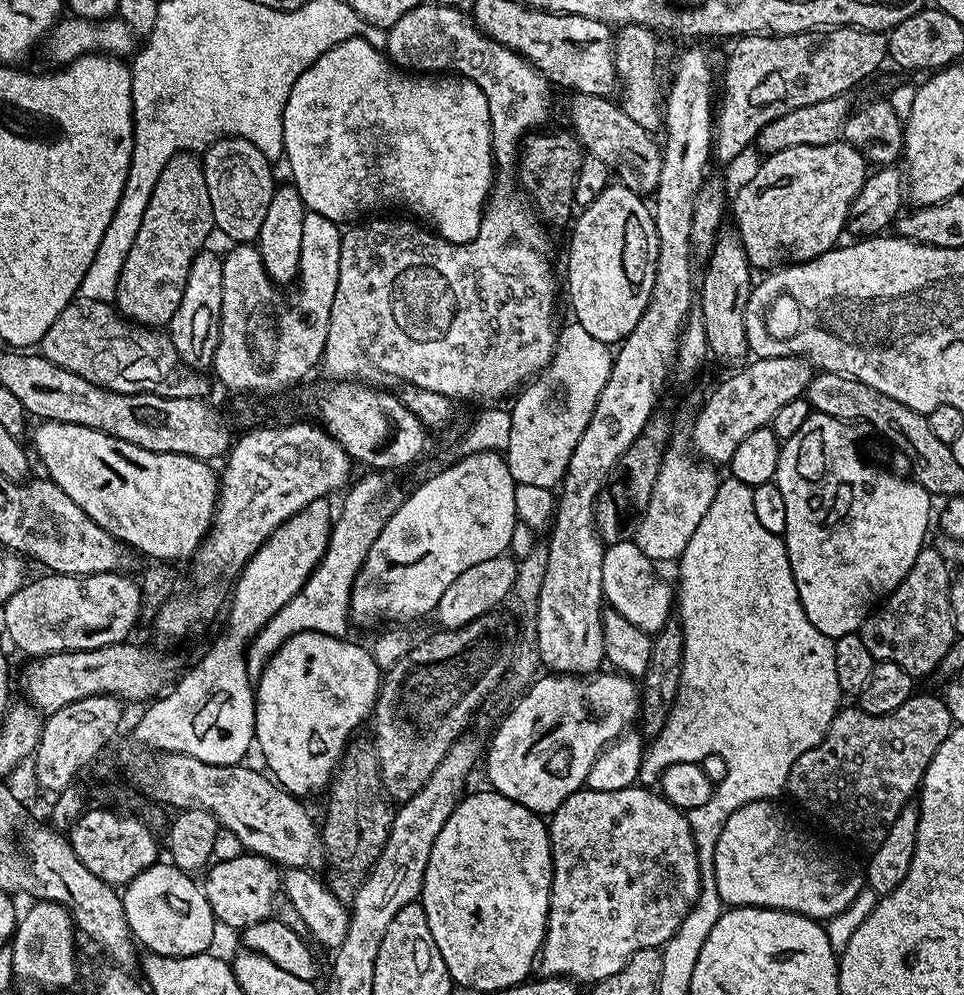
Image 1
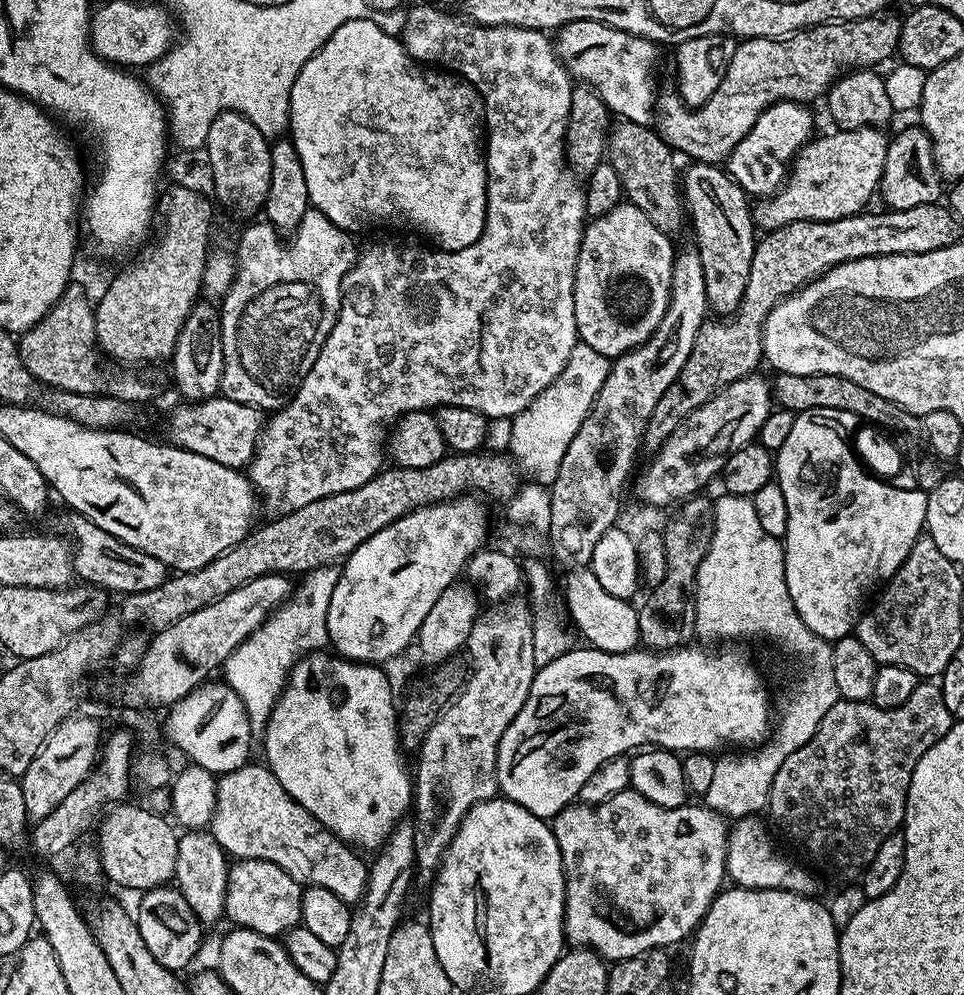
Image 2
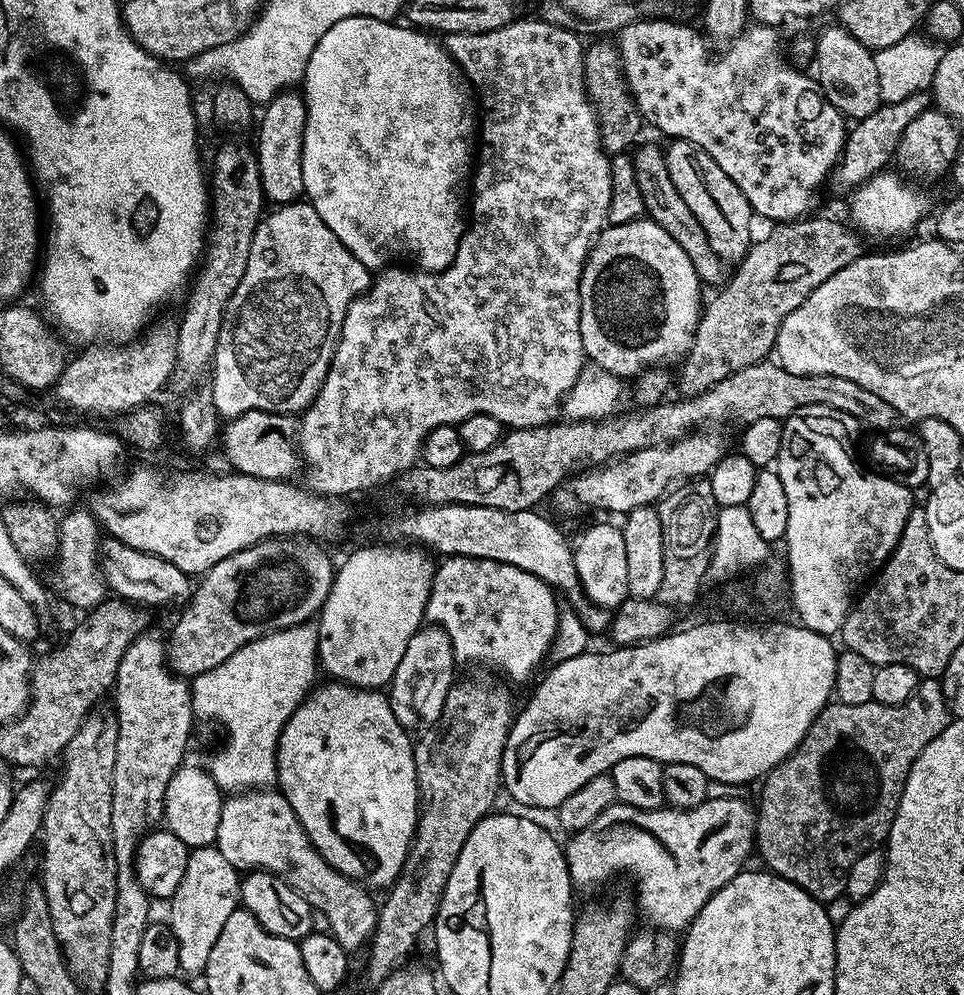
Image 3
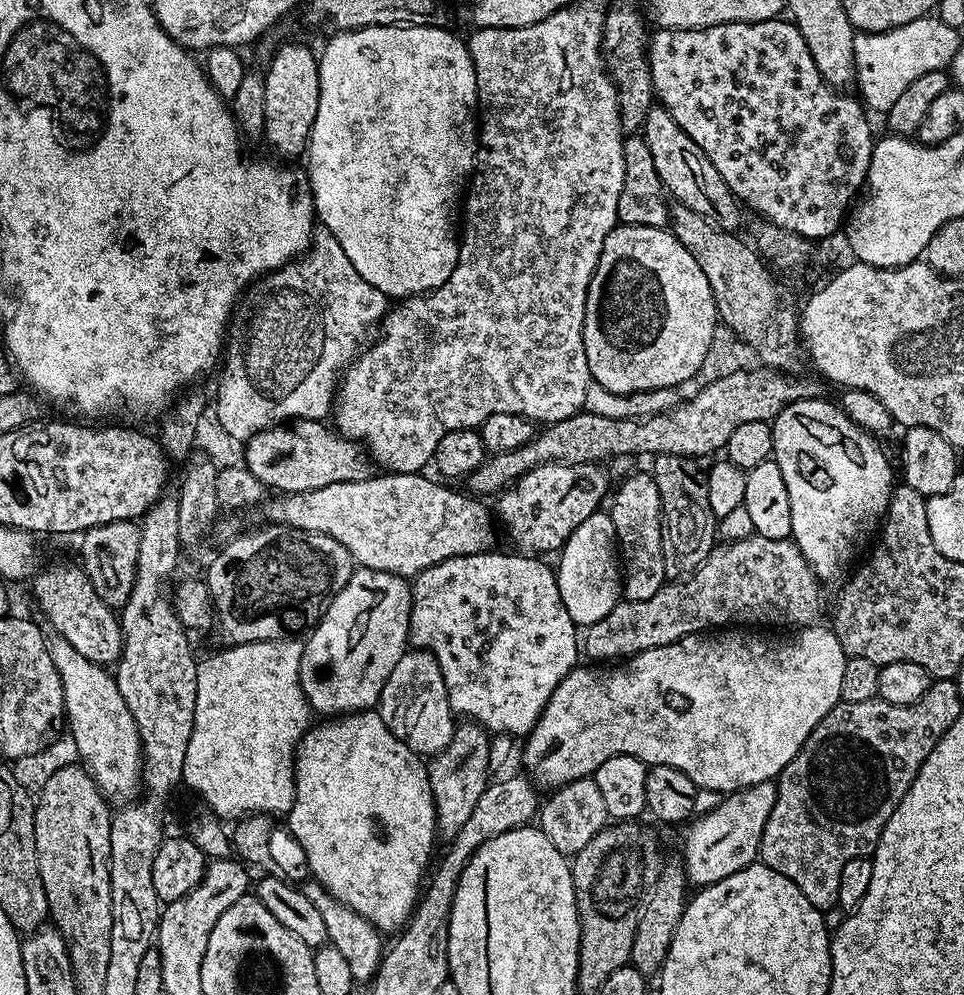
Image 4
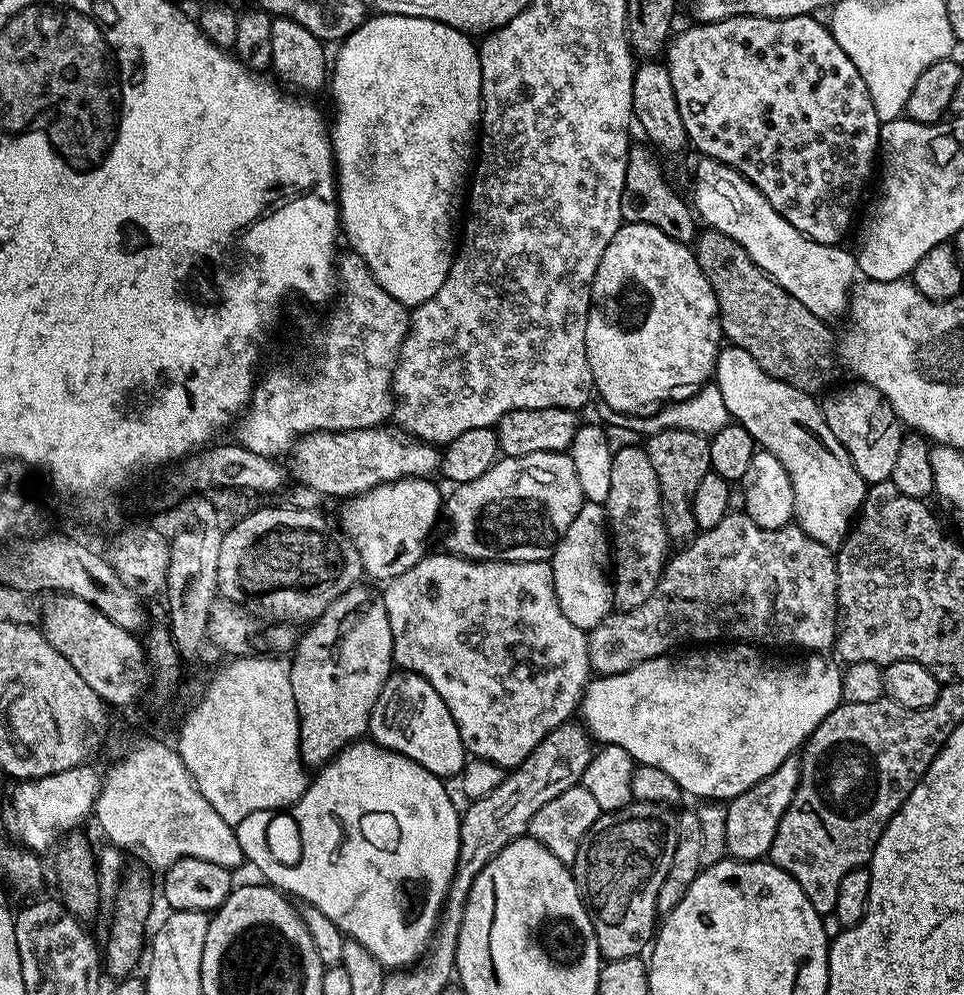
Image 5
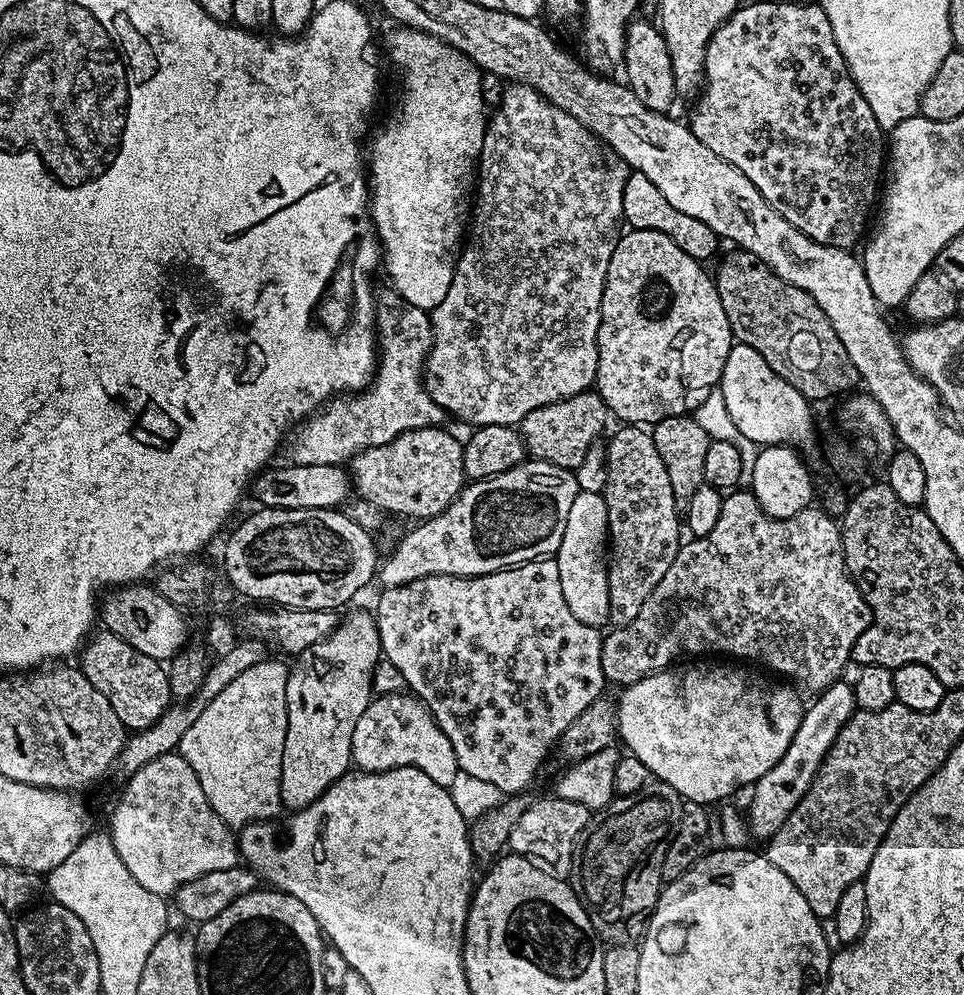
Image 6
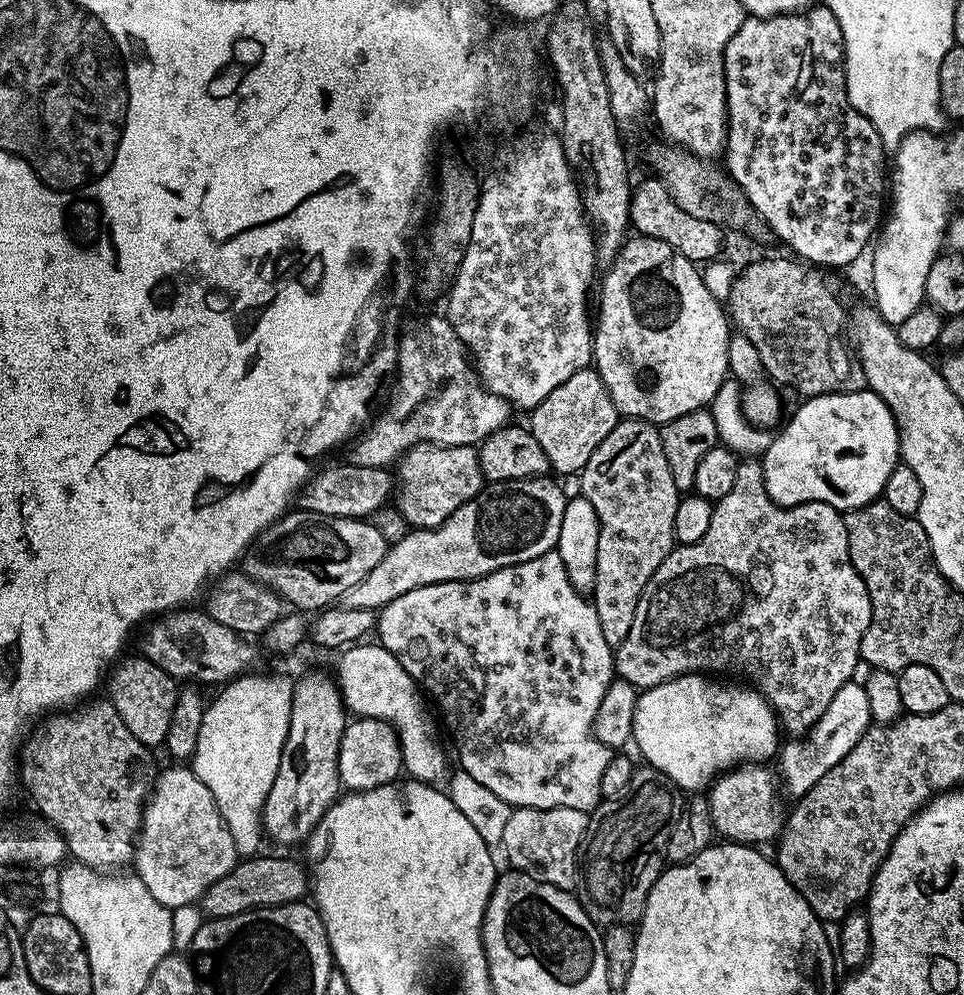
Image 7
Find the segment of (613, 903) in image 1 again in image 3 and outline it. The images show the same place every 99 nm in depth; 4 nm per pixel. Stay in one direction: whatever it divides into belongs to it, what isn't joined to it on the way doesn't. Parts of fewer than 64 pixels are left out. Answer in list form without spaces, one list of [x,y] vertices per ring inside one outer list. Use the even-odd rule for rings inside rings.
[[[735,794],[712,796],[702,806],[674,808],[665,806],[642,810],[629,804],[614,803],[590,826],[581,832],[571,833],[563,845],[564,857],[568,863],[568,873],[577,889],[592,888],[604,884],[615,872],[625,872],[636,879],[635,903],[638,912],[645,916],[653,928],[665,930],[687,929],[692,919],[706,906],[706,902],[726,882],[730,882],[745,867],[748,855],[753,855],[756,838],[756,812]]]

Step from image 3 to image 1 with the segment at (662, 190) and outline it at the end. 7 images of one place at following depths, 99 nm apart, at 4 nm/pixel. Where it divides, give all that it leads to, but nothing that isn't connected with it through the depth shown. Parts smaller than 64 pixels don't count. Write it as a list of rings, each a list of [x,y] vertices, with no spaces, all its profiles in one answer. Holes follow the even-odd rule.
[[[576,94],[568,104],[568,120],[571,131],[580,141],[587,155],[606,162],[609,173],[619,183],[625,184],[642,197],[653,195],[658,186],[658,174],[662,174],[662,148],[653,133],[646,131],[615,99],[606,96]]]

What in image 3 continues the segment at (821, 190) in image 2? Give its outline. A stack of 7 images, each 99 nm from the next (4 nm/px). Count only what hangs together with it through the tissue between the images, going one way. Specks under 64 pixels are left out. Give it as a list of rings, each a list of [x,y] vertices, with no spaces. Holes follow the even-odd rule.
[[[915,92],[902,102],[881,103],[880,108],[874,110],[874,114],[855,121],[848,133],[848,141],[844,144],[840,161],[832,169],[830,184],[833,184],[838,191],[848,194],[865,184],[867,180],[871,180],[876,173],[885,171],[893,163],[896,147],[902,138],[902,133],[906,131],[906,126],[910,126],[910,122],[918,118],[918,114],[922,114],[929,106],[929,93]]]

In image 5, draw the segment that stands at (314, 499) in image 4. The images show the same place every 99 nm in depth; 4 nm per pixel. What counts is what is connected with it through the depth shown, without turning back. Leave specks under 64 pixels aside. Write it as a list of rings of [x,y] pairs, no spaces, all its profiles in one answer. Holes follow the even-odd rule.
[[[413,478],[399,480],[378,486],[360,496],[349,496],[340,508],[339,527],[348,535],[350,542],[354,542],[354,550],[358,550],[358,558],[362,558],[364,576],[387,582],[398,574],[406,574],[410,566],[414,566],[429,551],[428,539],[436,528],[436,523],[442,520],[442,496],[428,478]]]

